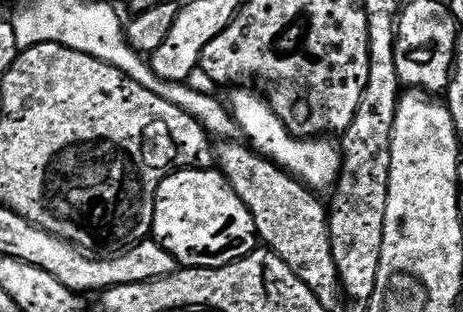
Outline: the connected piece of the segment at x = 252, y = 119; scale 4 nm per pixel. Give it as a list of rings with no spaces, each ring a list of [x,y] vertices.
[[[238,90],[231,100],[228,100],[228,107],[234,115],[234,121],[238,123],[241,135],[248,141],[249,147],[252,148],[259,156],[267,157],[278,165],[281,169],[285,169],[287,173],[296,180],[301,181],[307,188],[311,190],[319,190],[318,188],[333,189],[338,183],[338,175],[342,172],[342,154],[337,143],[334,144],[330,138],[299,138],[293,136],[284,126],[284,122],[280,120],[277,114],[270,108],[270,101],[258,96],[254,92],[242,92],[246,90]]]

